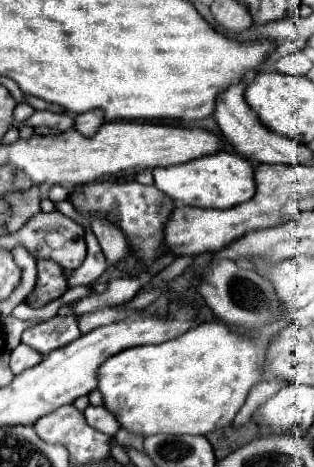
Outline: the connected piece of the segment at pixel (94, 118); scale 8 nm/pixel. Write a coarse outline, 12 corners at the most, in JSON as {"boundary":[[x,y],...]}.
{"boundary":[[94,109],[74,117],[74,129],[86,137],[96,135],[104,111]]}

